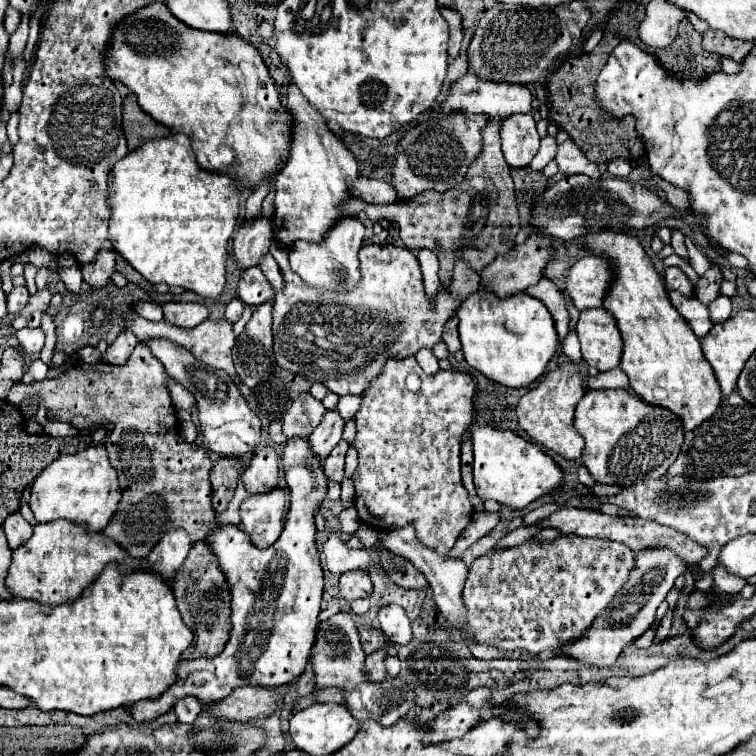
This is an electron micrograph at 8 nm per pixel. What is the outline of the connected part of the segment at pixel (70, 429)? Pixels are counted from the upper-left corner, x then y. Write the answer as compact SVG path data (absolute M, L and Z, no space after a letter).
M47 420L47 423L43 426L43 432L51 437L74 437L77 436L80 431L71 425L70 423L65 422L51 422Z

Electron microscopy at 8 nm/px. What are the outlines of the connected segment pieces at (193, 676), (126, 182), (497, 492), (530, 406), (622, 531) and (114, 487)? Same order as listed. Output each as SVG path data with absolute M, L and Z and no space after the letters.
M305 439L287 441L283 471L291 491L291 511L281 537L271 547L255 547L249 535L237 525L221 525L213 535L205 537L233 593L233 629L225 651L213 659L181 661L179 679L159 699L129 705L129 713L135 721L149 723L171 711L177 699L187 695L195 697L201 705L213 705L229 697L237 687L279 687L295 681L305 671L317 635L317 615L321 611L323 593L323 571L315 547L313 515L327 497L327 477Z
M187 135L153 139L117 161L111 179L111 207L113 219L109 221L109 239L115 251L149 283L177 285L209 299L215 299L223 291L229 239L239 217L237 183L225 173L213 173L199 167Z
M477 427L471 433L473 443L473 481L477 495L485 499L493 499L501 505L509 505L513 509L523 509L529 503L537 501L543 495L551 495L559 489L563 481L563 471L553 463L549 455L545 455L535 443L525 441L521 435L509 429L493 429L493 427Z
M575 363L557 365L555 369L545 371L545 375L541 375L539 383L535 385L535 389L529 389L519 399L517 421L521 429L527 431L527 435L535 443L541 443L545 449L551 449L559 453L561 457L575 461L581 457L583 445L585 445L583 437L573 427L575 407L583 395L585 395L585 387L583 387L583 377L581 377L581 367Z
M561 507L555 513L551 513L545 519L539 519L535 525L557 529L561 533L573 533L573 535L585 535L585 537L597 537L597 539L611 539L625 543L633 551L653 549L653 547L669 547L677 555L681 555L687 563L697 565L705 557L705 547L699 543L693 543L689 535L681 535L681 531L673 531L669 527L661 527L659 523L649 523L645 519L631 519L631 517L617 517L617 515L605 515L595 509L575 509L575 507Z
M105 445L87 447L81 453L65 455L55 459L43 473L33 481L31 487L31 511L37 523L49 523L65 517L73 523L83 523L91 531L103 531L121 499L121 487L117 471L111 467Z

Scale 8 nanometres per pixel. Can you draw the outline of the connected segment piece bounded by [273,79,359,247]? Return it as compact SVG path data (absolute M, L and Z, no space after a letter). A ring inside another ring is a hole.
M289 79L289 91L287 91L287 109L291 113L291 155L287 167L277 175L275 183L275 213L273 213L273 233L275 239L287 247L291 243L305 239L319 243L333 227L333 223L343 217L343 211L339 209L343 201L351 199L351 185L359 177L359 165L355 155L343 145L343 141L329 129L329 121L297 91L293 81Z

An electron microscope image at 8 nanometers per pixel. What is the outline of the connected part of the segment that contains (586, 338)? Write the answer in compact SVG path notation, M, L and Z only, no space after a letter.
M607 309L581 311L577 333L583 359L597 371L615 369L621 363L623 339L621 331Z

